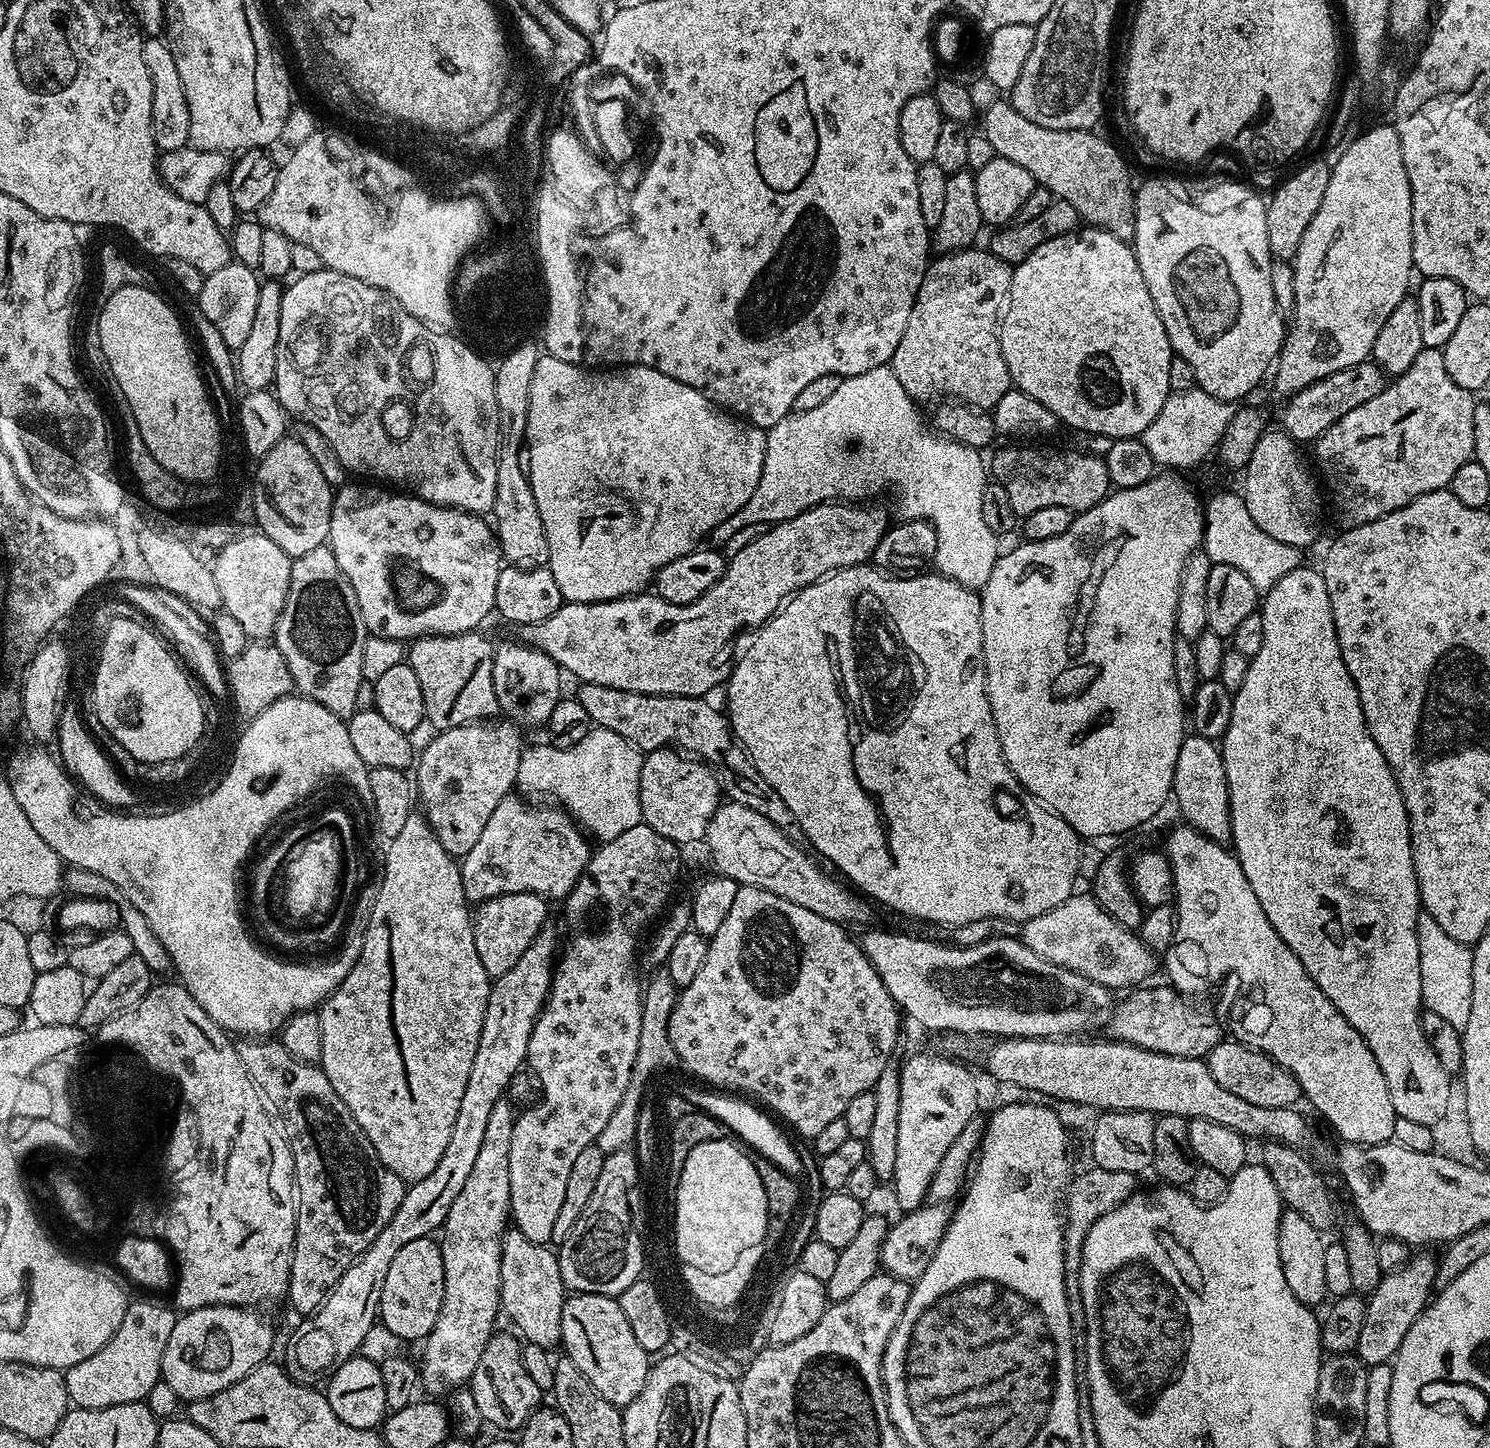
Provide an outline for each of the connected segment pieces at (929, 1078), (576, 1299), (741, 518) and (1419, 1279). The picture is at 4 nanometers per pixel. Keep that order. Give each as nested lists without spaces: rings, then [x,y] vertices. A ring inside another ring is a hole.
[[[920,1052],[917,1056],[905,1059],[901,1065],[901,1102],[898,1113],[898,1156],[890,1181],[892,1192],[896,1195],[896,1204],[901,1213],[914,1212],[927,1201],[930,1182],[934,1174],[938,1174],[938,1162],[946,1154],[946,1149],[954,1143],[970,1122],[978,1114],[976,1108],[980,1104],[980,1096],[976,1093],[976,1080],[968,1068],[963,1068],[961,1061],[947,1055],[931,1056],[928,1052]]]
[[[585,1292],[569,1295],[562,1306],[560,1344],[606,1402],[623,1410],[642,1394],[648,1381],[650,1354],[642,1350],[638,1338],[634,1338],[634,1330],[630,1330],[630,1322],[626,1322],[626,1314],[622,1314],[619,1299]]]
[[[883,364],[874,366],[874,370],[866,370],[866,374],[854,374],[845,376],[841,379],[838,391],[829,398],[827,402],[821,402],[815,410],[806,410],[805,412],[789,411],[787,414],[779,417],[776,424],[767,429],[768,437],[766,438],[766,458],[762,462],[762,478],[758,478],[758,490],[750,494],[750,502],[738,510],[738,514],[730,514],[726,522],[722,522],[715,528],[710,537],[711,547],[717,550],[727,549],[727,544],[735,538],[739,532],[744,532],[747,528],[752,528],[755,524],[759,526],[771,526],[782,522],[786,518],[794,518],[798,514],[805,512],[807,508],[813,508],[819,504],[829,502],[868,502],[871,496],[880,496],[883,492],[892,492],[896,499],[896,512],[900,520],[929,520],[938,534],[938,550],[934,561],[934,568],[939,575],[949,576],[950,579],[965,584],[967,588],[981,589],[984,587],[986,578],[990,578],[990,570],[994,570],[998,549],[996,549],[997,533],[986,526],[985,520],[982,519],[982,490],[986,483],[986,460],[984,460],[979,451],[965,444],[960,444],[952,439],[951,436],[937,434],[931,427],[924,425],[924,420],[920,417],[917,401],[913,400],[910,394],[902,387],[902,382],[898,382],[898,374],[894,374],[891,366]]]
[[[1422,1252],[1413,1255],[1407,1264],[1381,1277],[1378,1287],[1369,1293],[1366,1319],[1362,1324],[1361,1337],[1355,1355],[1370,1368],[1391,1361],[1406,1336],[1406,1331],[1421,1315],[1432,1296],[1436,1283],[1437,1259]]]

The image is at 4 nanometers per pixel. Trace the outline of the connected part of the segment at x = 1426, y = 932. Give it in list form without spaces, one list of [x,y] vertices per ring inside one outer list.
[[[1422,914],[1418,920],[1418,958],[1422,970],[1423,1007],[1427,1011],[1441,1016],[1445,1022],[1450,1022],[1450,1026],[1461,1030],[1464,1029],[1470,1018],[1470,990],[1474,986],[1472,948],[1462,942],[1454,942],[1454,938],[1450,938],[1450,934],[1443,932],[1442,926],[1435,924],[1432,928],[1427,915]]]

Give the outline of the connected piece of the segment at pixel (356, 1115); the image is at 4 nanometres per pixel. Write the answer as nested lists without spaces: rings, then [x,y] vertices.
[[[413,814],[406,818],[404,829],[393,840],[387,841],[386,847],[388,853],[384,856],[384,877],[379,877],[378,880],[378,902],[374,902],[374,914],[370,914],[370,926],[366,926],[362,954],[358,954],[358,962],[354,962],[350,974],[344,976],[344,981],[318,1008],[322,1026],[322,1054],[318,1064],[324,1069],[326,1078],[330,1078],[330,1086],[338,1090],[338,1098],[346,1102],[354,1122],[358,1122],[366,1138],[370,1138],[370,1146],[374,1146],[382,1166],[398,1174],[400,1180],[413,1184],[434,1171],[434,1166],[438,1166],[446,1145],[450,1142],[454,1117],[458,1115],[458,1105],[462,1102],[462,1093],[470,1078],[470,1066],[474,1066],[474,1054],[478,1054],[478,1038],[482,1038],[482,1022],[486,1018],[492,980],[486,966],[482,966],[482,958],[478,958],[478,946],[474,946],[470,902],[462,886],[461,865],[444,849],[442,842],[438,842],[427,818],[423,814]]]

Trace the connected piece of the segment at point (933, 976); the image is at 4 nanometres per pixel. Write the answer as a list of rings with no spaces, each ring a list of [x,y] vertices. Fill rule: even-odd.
[[[868,932],[861,935],[859,941],[886,990],[890,990],[896,1007],[907,1019],[909,1016],[914,1023],[932,1032],[981,1032],[991,1038],[1072,1038],[1091,1028],[1103,1029],[1112,1017],[1114,999],[1109,989],[1074,970],[1038,958],[1038,954],[1017,937],[1015,940],[1012,936],[992,936],[981,944],[968,944],[965,948],[951,948],[948,944],[935,944],[900,932]]]

